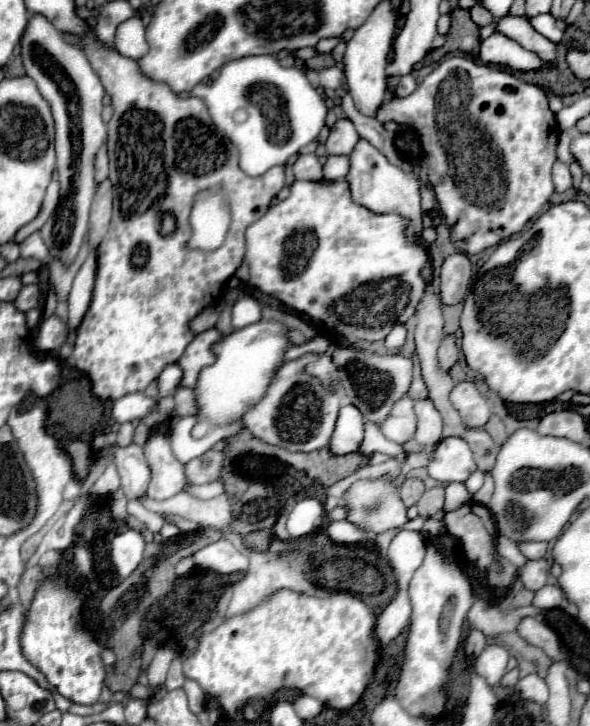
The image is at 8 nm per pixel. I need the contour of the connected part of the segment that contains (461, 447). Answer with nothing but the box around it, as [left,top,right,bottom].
[428,437,476,483]

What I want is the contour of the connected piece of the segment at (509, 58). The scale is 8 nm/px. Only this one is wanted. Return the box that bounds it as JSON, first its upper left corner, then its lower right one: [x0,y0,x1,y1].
[480,33,544,71]

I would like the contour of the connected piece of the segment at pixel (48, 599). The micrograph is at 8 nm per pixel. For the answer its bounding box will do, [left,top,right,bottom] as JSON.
[22,581,104,705]

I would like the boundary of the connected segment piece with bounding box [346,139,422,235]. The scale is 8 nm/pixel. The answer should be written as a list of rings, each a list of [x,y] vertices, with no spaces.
[[[360,139],[350,155],[350,173],[346,177],[350,183],[352,199],[358,205],[368,207],[374,213],[400,213],[408,217],[414,225],[414,233],[422,233],[422,207],[420,207],[420,189],[418,189],[418,175],[406,173],[400,167],[392,165],[376,147],[372,147],[366,139]]]

